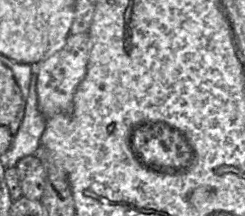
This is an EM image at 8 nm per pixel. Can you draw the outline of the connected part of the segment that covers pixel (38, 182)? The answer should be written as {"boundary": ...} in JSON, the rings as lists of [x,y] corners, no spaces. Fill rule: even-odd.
{"boundary":[[[35,155],[21,158],[16,164],[22,196],[30,200],[41,200],[45,187],[45,170]]]}

